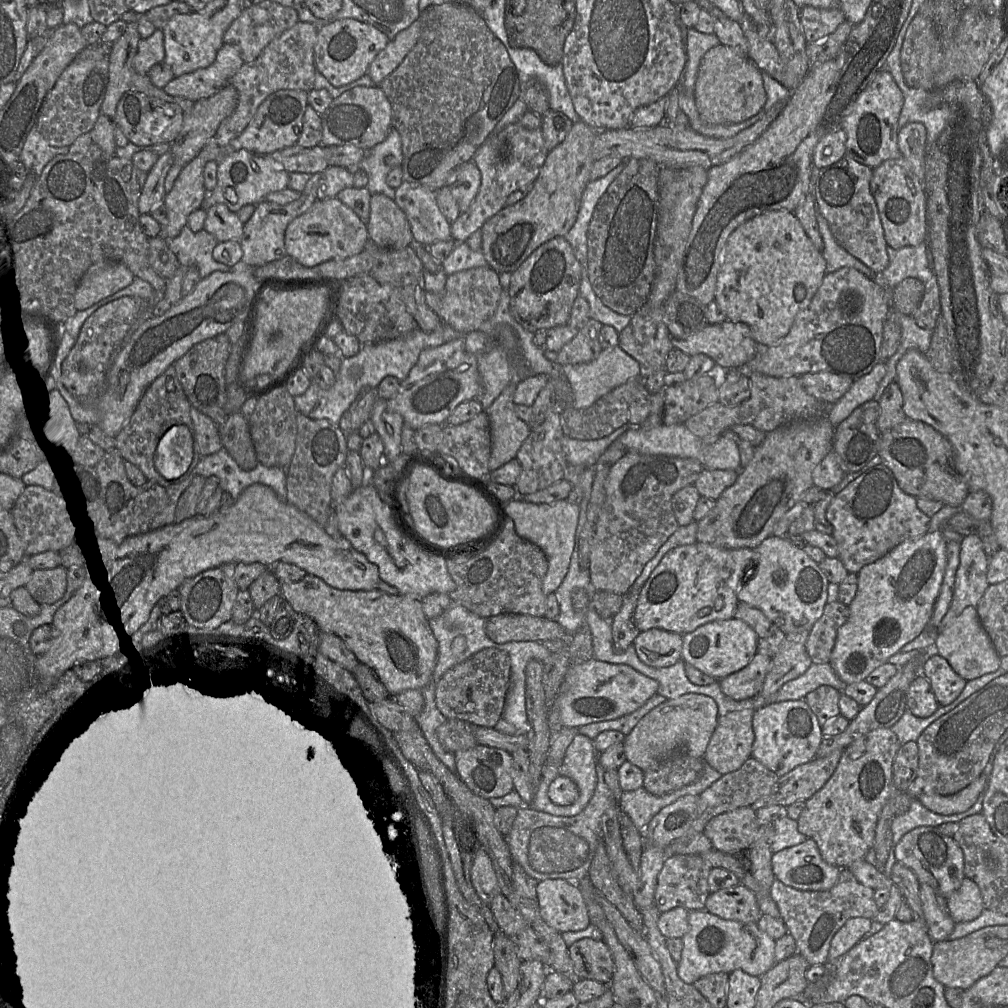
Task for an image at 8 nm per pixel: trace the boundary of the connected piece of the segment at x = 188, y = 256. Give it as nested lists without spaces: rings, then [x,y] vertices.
[[[186,225],[180,234],[168,240],[167,244],[178,259],[180,266],[197,267],[201,279],[215,271],[228,272],[235,269],[214,260],[212,253],[218,241],[203,229],[194,233]]]

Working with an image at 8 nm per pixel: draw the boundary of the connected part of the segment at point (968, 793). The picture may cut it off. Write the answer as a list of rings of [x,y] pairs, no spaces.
[[[982,773],[977,779],[961,791],[948,796],[920,795],[919,802],[930,811],[941,815],[952,815],[967,811],[978,799],[986,782]]]

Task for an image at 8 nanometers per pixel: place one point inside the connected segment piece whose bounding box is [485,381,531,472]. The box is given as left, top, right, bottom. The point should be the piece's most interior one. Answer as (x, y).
(508, 432)

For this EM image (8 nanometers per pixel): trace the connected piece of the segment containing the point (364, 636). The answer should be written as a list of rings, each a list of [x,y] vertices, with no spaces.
[[[311,574],[297,582],[280,583],[280,594],[296,612],[309,616],[319,631],[341,638],[358,662],[377,674],[391,696],[408,689],[422,690],[429,683],[438,643],[423,612],[421,598],[391,595],[379,589],[339,590]]]

